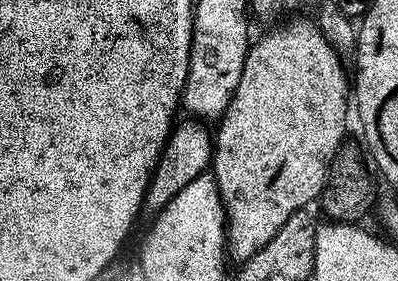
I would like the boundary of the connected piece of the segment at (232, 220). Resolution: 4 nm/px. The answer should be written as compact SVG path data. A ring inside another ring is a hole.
M311 17L308 18L292 18L289 22L284 22L281 26L276 26L273 30L268 30L260 39L253 41L248 48L248 55L246 56L246 64L242 64L242 80L238 80L238 88L234 88L234 96L230 100L230 104L226 108L224 117L219 119L218 125L220 127L215 127L214 130L214 145L212 148L212 164L210 167L210 173L216 180L216 187L220 193L220 199L224 205L224 217L226 219L226 254L229 259L232 258L236 261L236 264L243 264L250 260L250 256L257 254L260 249L266 244L270 244L270 240L274 240L274 236L282 228L282 224L286 224L286 220L290 220L290 216L294 216L294 212L303 210L305 208L311 207L311 202L314 203L321 197L323 192L326 190L328 184L329 174L331 172L332 161L334 161L336 154L339 152L342 143L345 141L346 136L344 136L344 129L348 126L348 110L350 114L350 74L344 71L344 62L342 54L331 46L326 40L326 36L323 35Z

